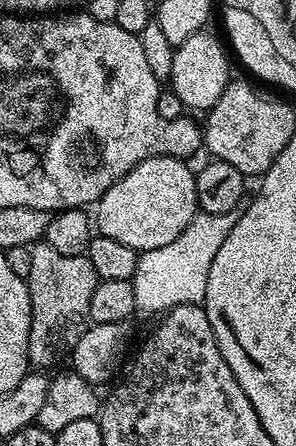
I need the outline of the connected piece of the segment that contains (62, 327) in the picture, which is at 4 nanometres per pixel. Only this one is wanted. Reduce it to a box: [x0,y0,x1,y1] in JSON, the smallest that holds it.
[27,242,98,370]

